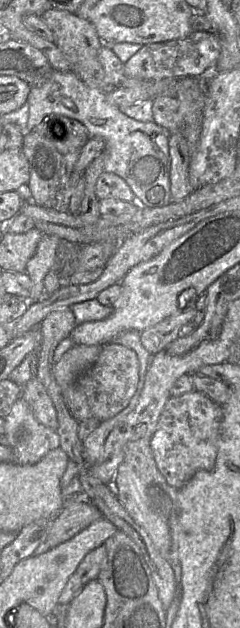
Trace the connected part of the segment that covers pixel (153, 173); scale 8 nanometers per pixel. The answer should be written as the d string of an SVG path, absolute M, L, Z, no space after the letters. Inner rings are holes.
M54 70L41 85L31 88L26 104L29 111L25 132L32 131L49 115L75 119L87 128L89 137L98 136L104 140L104 171L122 178L141 207L170 203L168 129L154 121L141 122L126 116L107 100L105 91L86 85L72 71Z

